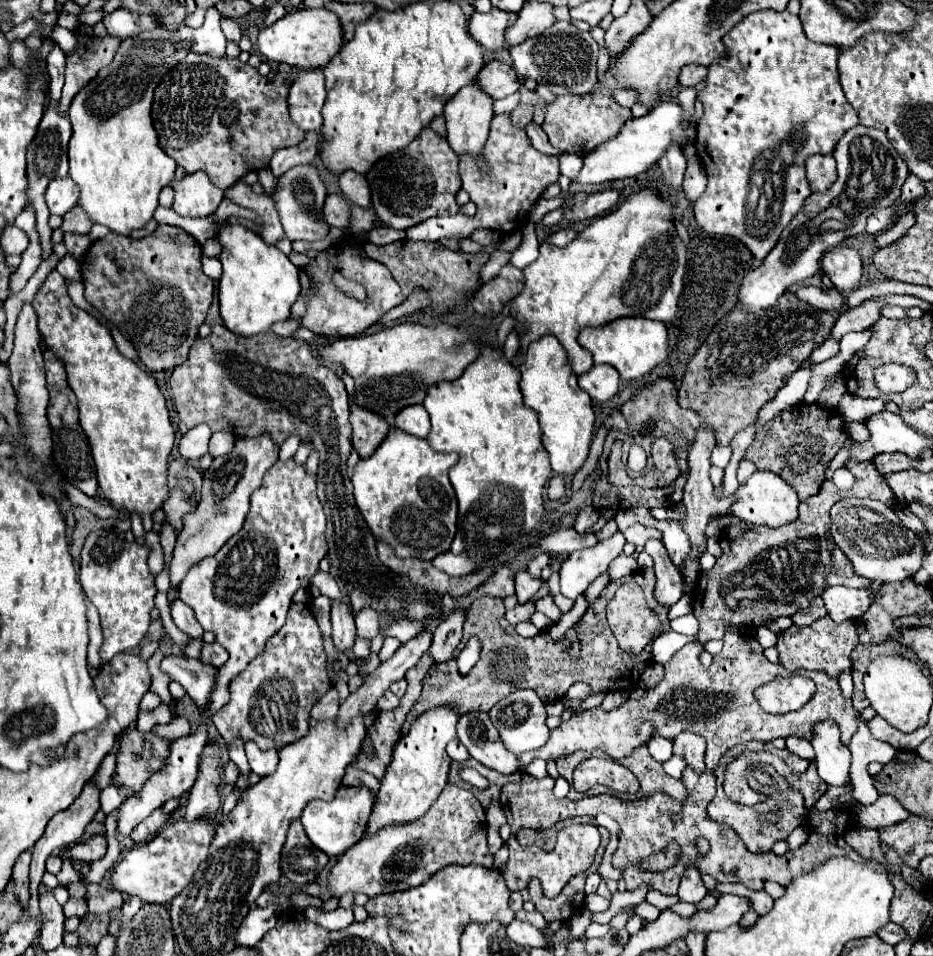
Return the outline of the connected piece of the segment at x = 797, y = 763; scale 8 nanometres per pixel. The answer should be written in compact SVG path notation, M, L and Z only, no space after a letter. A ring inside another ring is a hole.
M771 746L767 752L779 756L779 758L781 758L793 772L805 772L805 770L809 768L809 760L803 760L803 758L799 758L797 754L791 754L787 748L785 748L785 750L777 750L777 748Z

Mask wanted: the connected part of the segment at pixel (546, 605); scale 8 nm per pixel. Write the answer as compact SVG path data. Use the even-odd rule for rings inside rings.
M545 596L545 598L539 598L537 602L535 602L535 608L539 610L539 612L543 612L545 616L549 616L553 622L557 622L559 618L561 618L561 610L555 606L555 602L551 600L551 596Z

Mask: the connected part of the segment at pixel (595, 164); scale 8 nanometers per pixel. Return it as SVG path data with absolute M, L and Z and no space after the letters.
M663 100L649 114L641 118L633 118L623 126L623 132L615 136L615 140L603 144L599 152L591 152L585 156L585 164L577 176L579 184L603 184L625 178L635 178L641 172L649 170L671 146L685 146L687 142L695 142L695 126L691 118L683 120L685 110L675 100Z

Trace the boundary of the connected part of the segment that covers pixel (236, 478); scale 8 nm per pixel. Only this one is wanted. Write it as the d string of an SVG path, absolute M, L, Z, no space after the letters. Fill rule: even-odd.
M269 434L253 438L237 438L229 454L215 458L211 468L203 472L203 490L197 508L183 516L183 528L177 536L173 560L169 564L171 586L179 586L185 574L203 558L213 556L235 532L241 530L243 520L249 512L249 496L259 488L263 474L279 460L279 446Z

